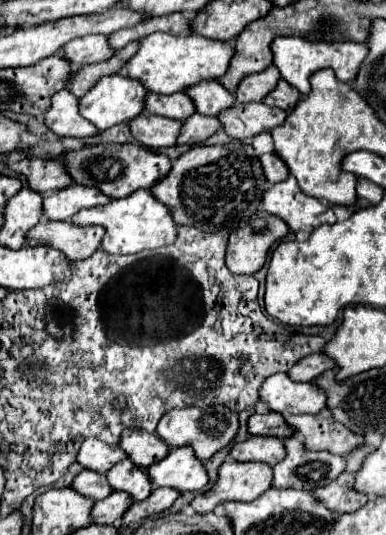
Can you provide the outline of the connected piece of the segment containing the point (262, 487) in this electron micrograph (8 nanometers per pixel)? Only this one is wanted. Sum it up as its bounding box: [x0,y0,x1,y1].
[192,459,272,513]

